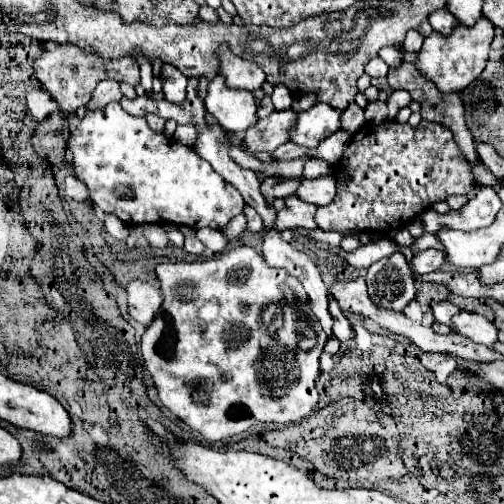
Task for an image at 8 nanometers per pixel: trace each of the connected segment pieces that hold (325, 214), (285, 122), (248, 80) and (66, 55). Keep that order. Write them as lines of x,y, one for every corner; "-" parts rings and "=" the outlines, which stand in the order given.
424,119
416,127
408,123
396,123
396,121
364,125
352,137
352,143
344,151
340,165
346,165
350,169
352,179
346,183
342,179
342,173
336,171
338,195
332,203
316,211
318,227
330,229
330,231
348,231
348,229
394,231
400,225
406,225
418,213
426,211
432,203
444,201
452,193
468,193
476,185
462,151
456,147
452,139
452,131
448,131
448,127
442,127
440,123
432,123
=
272,111
268,117
260,119
256,127
250,127
244,133
244,141
250,151
274,151
282,143
290,141
290,131
296,125
296,111
=
226,43
218,47
218,61
218,75
226,79
226,87
230,89
256,91
266,81
264,71
254,61
234,55
=
64,43
56,45
52,49
46,49
36,61
34,61
36,77
40,79
42,87
52,95
54,101
62,107
64,113
72,113
78,107
86,105
92,97
92,91
102,79
114,79
114,81
124,81
128,85
138,85
140,81
140,67
134,59
130,57
120,57
120,59
102,59
96,53
86,53
84,49

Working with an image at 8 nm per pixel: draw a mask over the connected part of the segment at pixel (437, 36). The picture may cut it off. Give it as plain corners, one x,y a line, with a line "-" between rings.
482,15
474,25
458,23
448,35
434,31
430,37
424,39
420,53
405,53
403,61
416,63
416,67
424,73
424,77
430,79
442,93
456,93
468,87
480,75
480,71
484,71
492,37
494,25

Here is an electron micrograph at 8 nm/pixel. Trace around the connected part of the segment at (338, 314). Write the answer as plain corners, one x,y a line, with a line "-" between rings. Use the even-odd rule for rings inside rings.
328,293
328,309
330,309
330,315
332,315
332,319
334,319
334,327
332,327
334,335
340,339
340,343
348,341
348,339
352,337
350,321
346,319
346,315
344,315
342,309
340,309
340,305
336,303
336,299
334,299
330,293

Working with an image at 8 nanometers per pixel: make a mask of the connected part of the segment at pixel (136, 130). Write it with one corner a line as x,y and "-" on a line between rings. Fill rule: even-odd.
108,103
104,109
86,113
82,119
68,119
68,149
76,167
76,177
88,187
88,197
96,203
96,207
118,215
126,223
174,223
192,229
212,227
224,231
244,209
240,191
236,191
232,183
224,181
212,165
208,165
208,161
200,159
194,147
182,145
164,133
154,133
144,117
126,113
118,103

